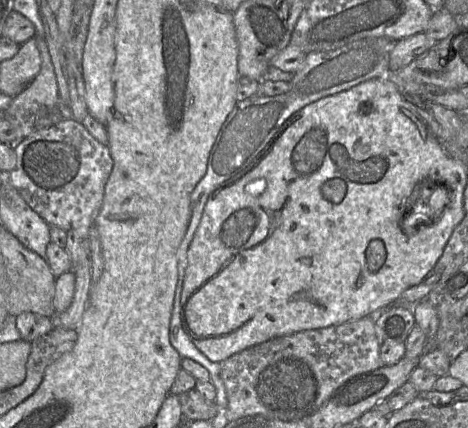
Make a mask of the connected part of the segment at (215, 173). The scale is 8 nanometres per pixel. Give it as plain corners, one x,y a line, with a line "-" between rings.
368,37
335,50
310,52
306,55
302,69
293,75
289,91
276,96
255,95
246,100
237,101
218,133
209,155
206,174
192,192
189,227
177,251
178,282
170,319
169,339
182,358
190,358
208,370
210,382
216,389
214,402
220,410
224,411
228,405
226,388
221,379
221,364
210,361
194,345
183,329
180,317
181,293
188,264
187,251
200,223
206,202
223,183
235,177
244,176
252,170
268,151
276,136
283,130
285,123
302,108
327,96
346,91
369,79
383,77
390,73
390,53
396,42
384,37

